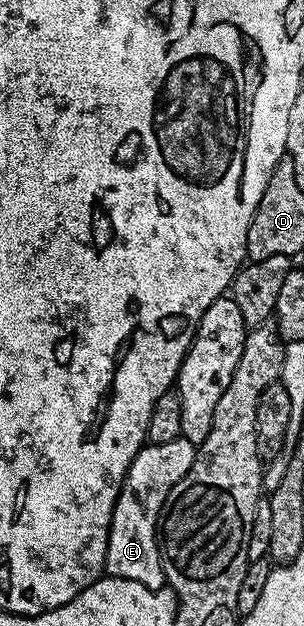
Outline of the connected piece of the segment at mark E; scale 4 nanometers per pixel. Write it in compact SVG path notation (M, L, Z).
M185 435L171 442L146 443L137 451L123 478L115 510L111 514L105 559L105 572L108 575L127 578L131 582L143 582L143 586L148 588L166 587L159 547L159 521L165 511L167 494L171 494L175 482L179 482L179 478L191 470L196 453L197 445Z

